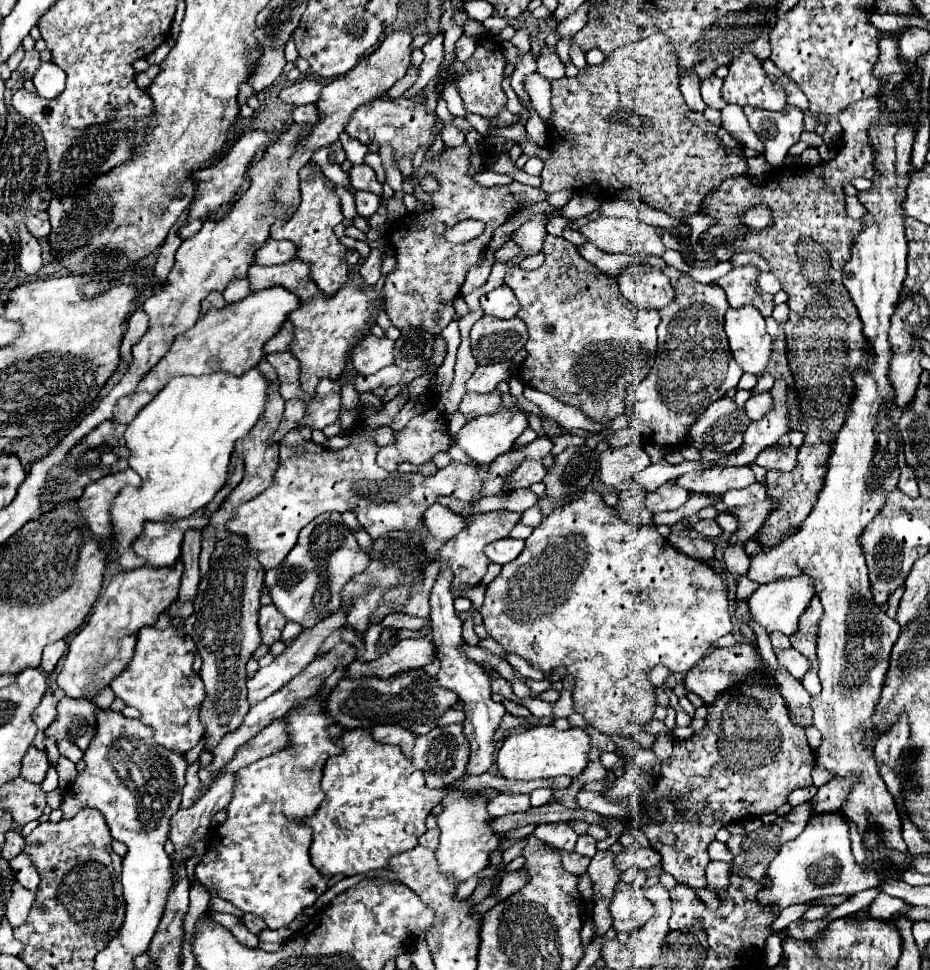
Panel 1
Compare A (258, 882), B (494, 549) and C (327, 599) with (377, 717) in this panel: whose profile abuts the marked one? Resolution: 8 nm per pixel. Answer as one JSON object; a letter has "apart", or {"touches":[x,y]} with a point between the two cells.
{"A":{"touches":[326,707]},"B":"apart","C":"apart"}

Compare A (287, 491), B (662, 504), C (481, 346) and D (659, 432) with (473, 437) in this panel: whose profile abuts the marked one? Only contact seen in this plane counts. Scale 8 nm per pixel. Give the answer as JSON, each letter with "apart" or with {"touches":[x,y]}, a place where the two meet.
{"A":{"touches":[498,456]},"B":"apart","C":"apart","D":"apart"}

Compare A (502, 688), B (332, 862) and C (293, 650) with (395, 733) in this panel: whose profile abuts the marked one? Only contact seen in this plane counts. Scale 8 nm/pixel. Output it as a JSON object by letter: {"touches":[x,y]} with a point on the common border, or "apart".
{"A":"apart","B":{"touches":[389,744]},"C":"apart"}

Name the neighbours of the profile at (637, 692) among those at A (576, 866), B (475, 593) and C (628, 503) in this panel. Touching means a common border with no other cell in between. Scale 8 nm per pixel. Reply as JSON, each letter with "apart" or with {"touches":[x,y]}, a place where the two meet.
{"A":"apart","B":{"touches":[483,597]},"C":{"touches":[630,522]}}

